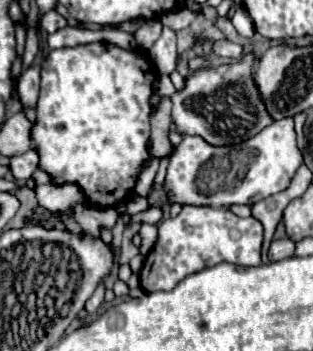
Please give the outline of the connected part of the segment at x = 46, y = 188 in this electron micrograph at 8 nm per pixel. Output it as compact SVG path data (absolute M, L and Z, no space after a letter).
M36 169L30 179L34 181L38 205L46 207L48 211L68 211L76 205L86 203L82 191L76 185L52 185L50 175L42 169Z

